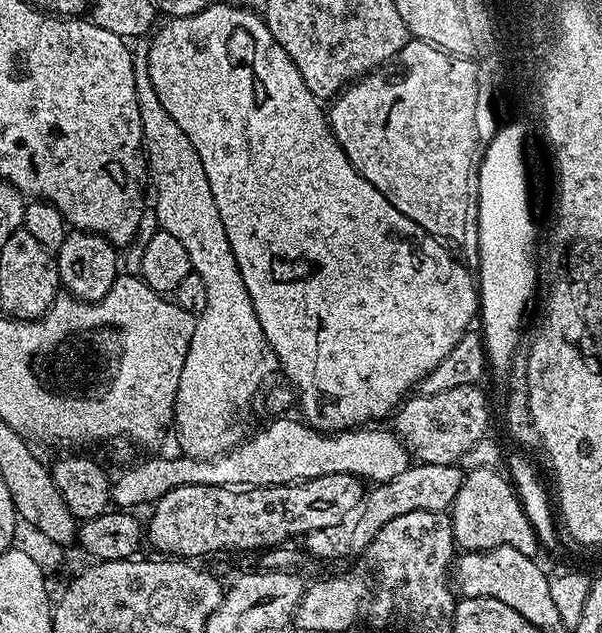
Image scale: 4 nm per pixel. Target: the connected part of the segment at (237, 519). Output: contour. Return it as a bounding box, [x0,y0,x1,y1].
[146,474,366,560]

